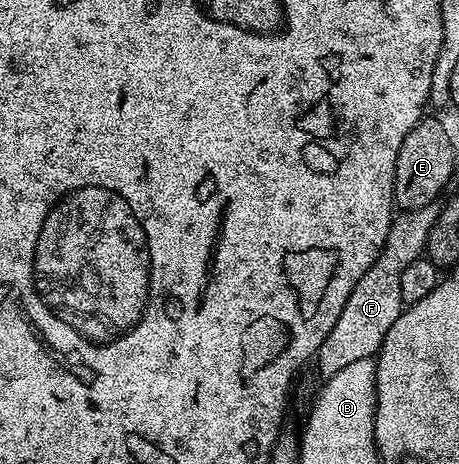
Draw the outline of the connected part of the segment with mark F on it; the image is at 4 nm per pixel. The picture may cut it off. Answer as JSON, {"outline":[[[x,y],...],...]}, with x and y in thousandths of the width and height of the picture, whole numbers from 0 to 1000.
{"outline":[[[943,435],[926,446],[876,453],[858,466],[845,494],[843,517],[817,567],[793,586],[791,599],[782,601],[712,731],[697,741],[686,772],[697,819],[723,813],[741,793],[756,791],[776,776],[815,772],[830,752],[834,731],[882,664],[871,625],[878,582],[926,545],[928,519],[937,511],[948,474],[954,472],[959,450],[959,440]]]}

